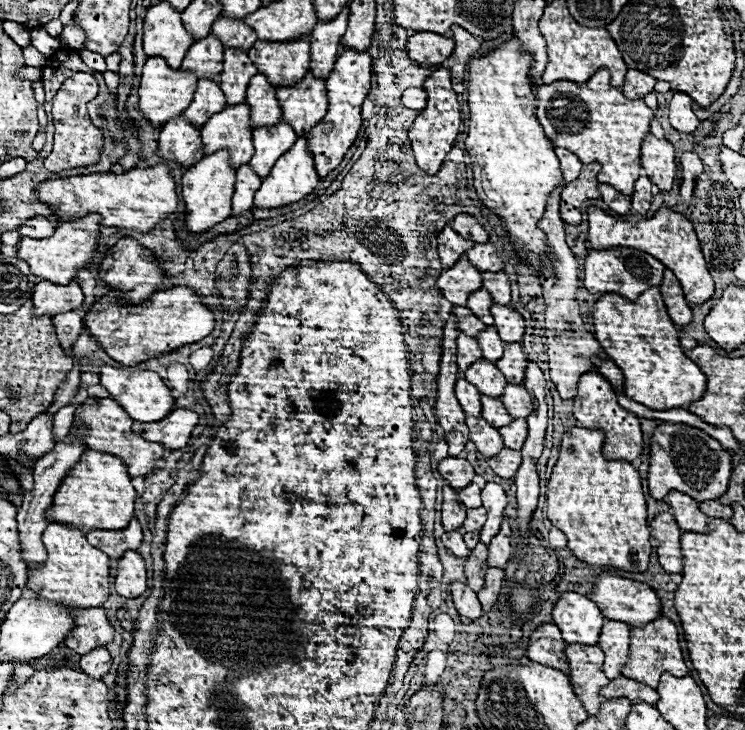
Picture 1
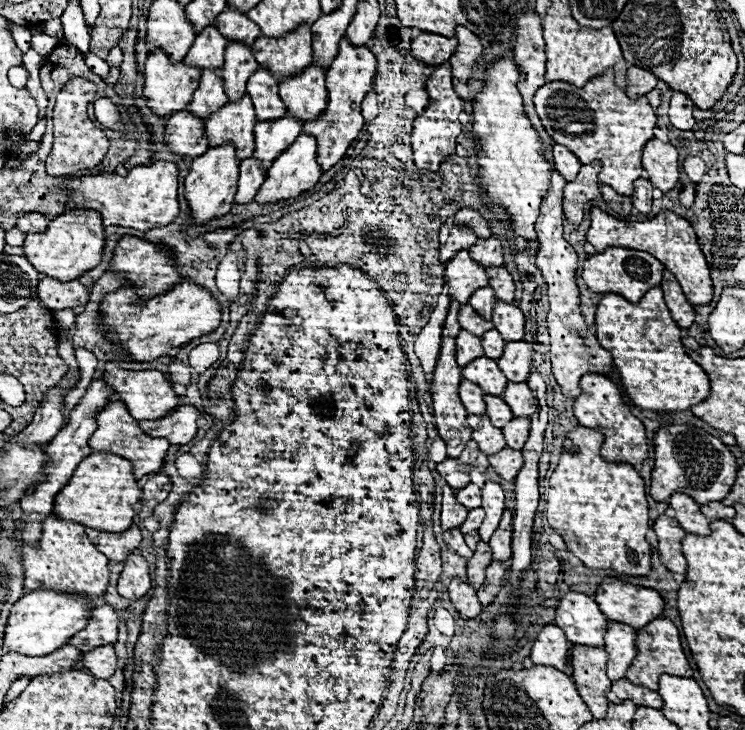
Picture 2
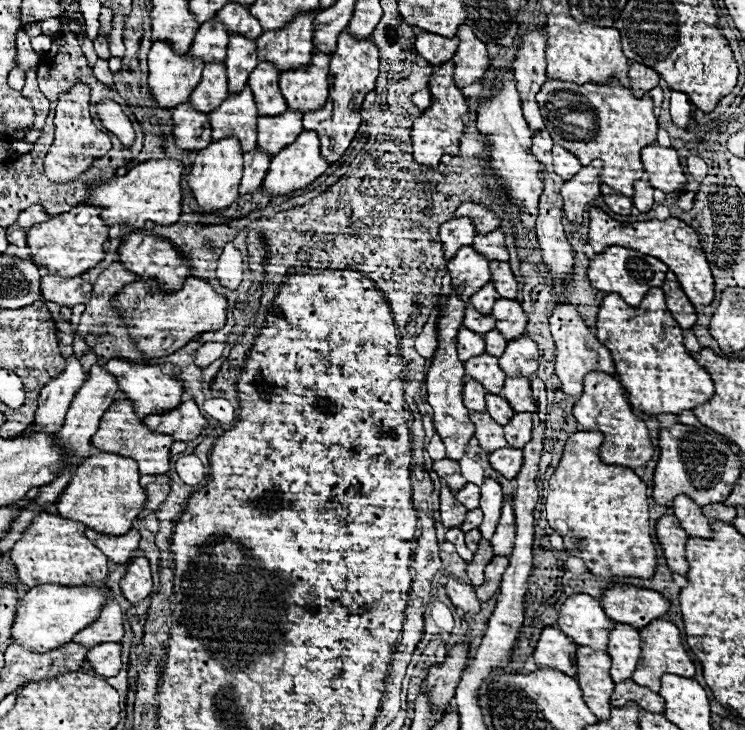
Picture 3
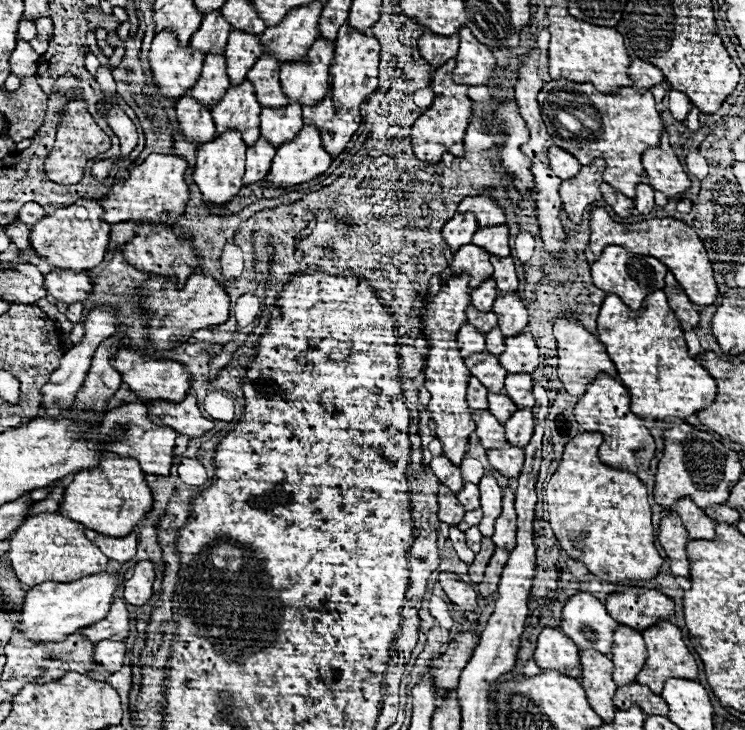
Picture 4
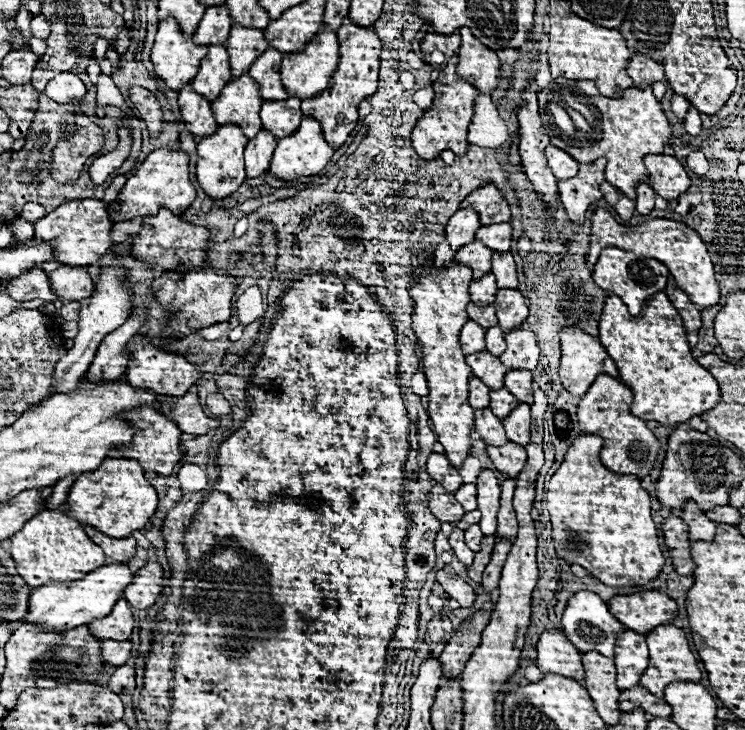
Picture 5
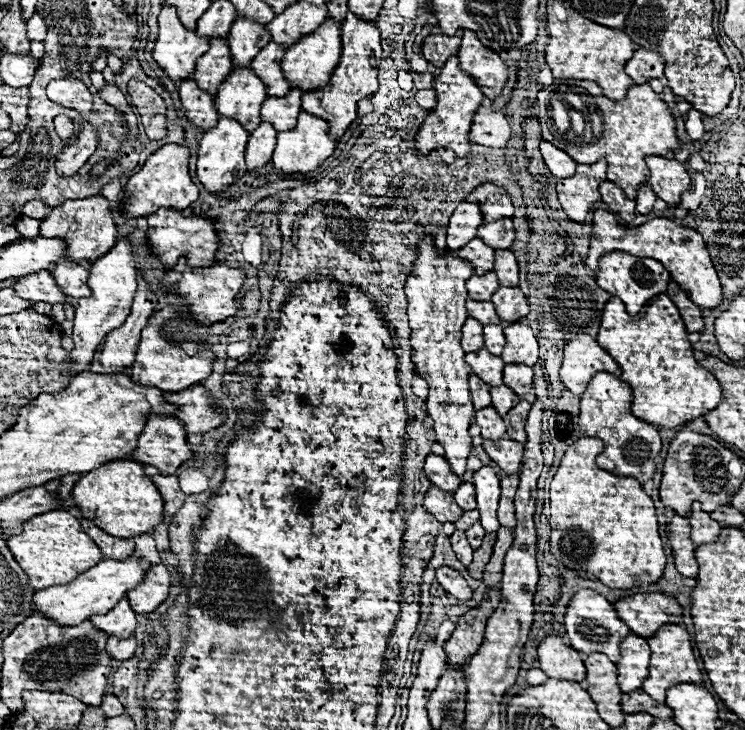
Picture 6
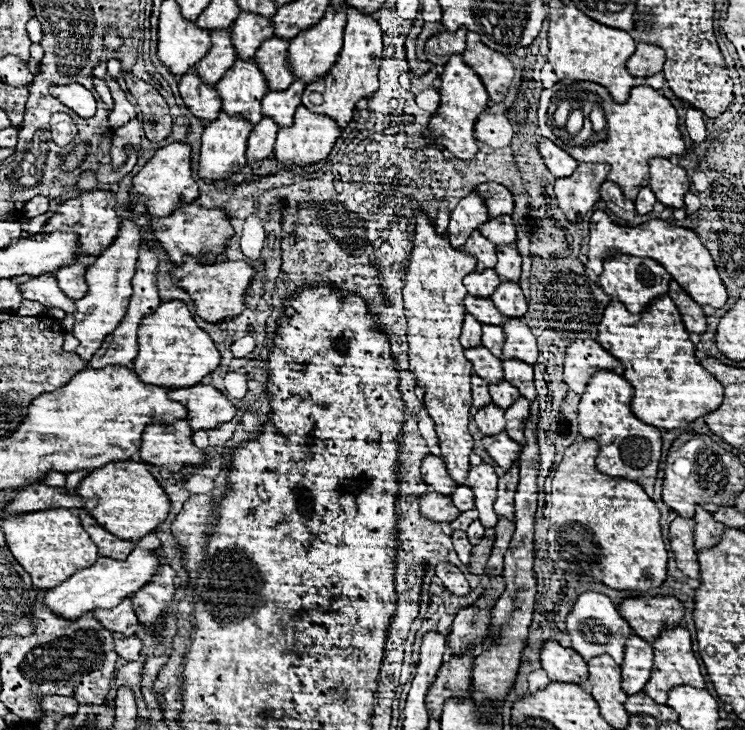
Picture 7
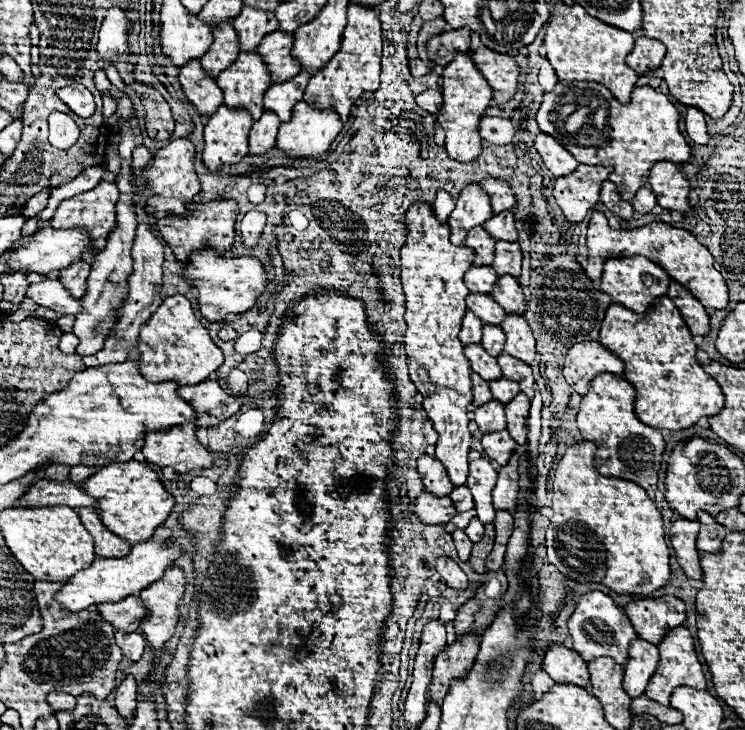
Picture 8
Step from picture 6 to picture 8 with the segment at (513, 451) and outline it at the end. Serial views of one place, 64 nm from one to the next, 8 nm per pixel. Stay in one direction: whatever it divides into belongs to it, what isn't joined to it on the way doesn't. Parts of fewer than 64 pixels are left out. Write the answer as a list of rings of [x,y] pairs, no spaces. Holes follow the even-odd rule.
[[[500,430],[494,434],[484,434],[482,446],[484,446],[484,452],[488,454],[488,458],[498,462],[500,466],[504,466],[510,460],[512,452],[518,448],[518,444],[508,436],[506,430]]]

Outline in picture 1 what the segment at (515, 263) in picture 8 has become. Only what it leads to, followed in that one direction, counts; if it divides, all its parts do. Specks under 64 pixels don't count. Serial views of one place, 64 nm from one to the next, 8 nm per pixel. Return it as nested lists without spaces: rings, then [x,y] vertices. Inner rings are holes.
[[[482,272],[482,288],[488,288],[492,302],[508,304],[510,302],[510,282],[504,272]]]

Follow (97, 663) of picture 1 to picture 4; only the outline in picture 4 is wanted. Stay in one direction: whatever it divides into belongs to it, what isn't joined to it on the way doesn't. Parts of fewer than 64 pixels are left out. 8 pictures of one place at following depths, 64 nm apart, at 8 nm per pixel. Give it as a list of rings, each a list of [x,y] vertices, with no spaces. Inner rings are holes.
[[[102,640],[94,646],[94,660],[98,662],[100,670],[108,672],[108,674],[114,674],[122,668],[124,654],[126,654],[126,644],[124,642]]]

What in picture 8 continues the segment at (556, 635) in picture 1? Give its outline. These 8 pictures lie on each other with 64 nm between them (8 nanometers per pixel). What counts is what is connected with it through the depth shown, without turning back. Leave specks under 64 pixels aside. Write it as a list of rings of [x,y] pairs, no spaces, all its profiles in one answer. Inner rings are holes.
[[[552,644],[546,650],[542,660],[542,670],[546,670],[550,678],[560,684],[576,684],[584,688],[590,682],[586,662],[580,658],[578,652],[562,644]]]

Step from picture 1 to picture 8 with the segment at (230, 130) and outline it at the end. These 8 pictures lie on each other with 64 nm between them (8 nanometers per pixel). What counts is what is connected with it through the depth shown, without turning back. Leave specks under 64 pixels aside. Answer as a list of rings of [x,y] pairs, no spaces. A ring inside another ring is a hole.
[[[240,52],[238,60],[220,76],[216,84],[224,92],[224,104],[228,108],[244,108],[256,120],[262,112],[262,96],[264,88],[268,88],[270,74],[260,54],[256,52]]]

